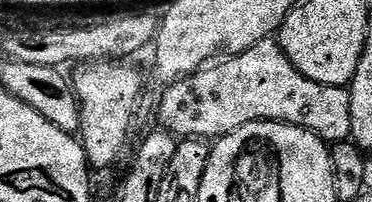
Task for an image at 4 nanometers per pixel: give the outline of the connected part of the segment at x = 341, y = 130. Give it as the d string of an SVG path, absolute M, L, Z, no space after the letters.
M277 40L261 41L248 51L222 60L214 63L219 65L203 67L165 86L166 94L158 105L161 128L179 139L217 139L253 121L283 121L286 125L308 129L327 143L351 140L349 88L321 85L308 79L287 59Z

